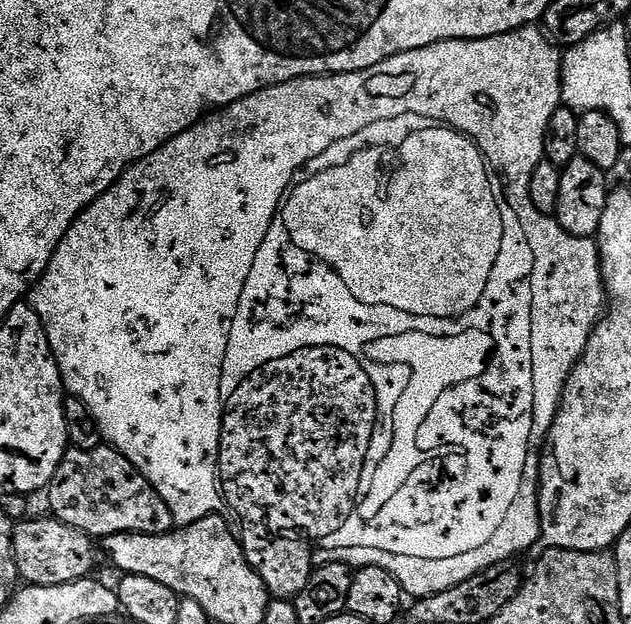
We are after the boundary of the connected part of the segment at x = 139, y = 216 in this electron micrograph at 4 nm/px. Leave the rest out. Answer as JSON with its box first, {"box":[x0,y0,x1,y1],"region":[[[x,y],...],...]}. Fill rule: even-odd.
{"box":[29,24,605,600],"region":[[[532,24],[532,25],[530,25],[530,26],[522,26],[522,27],[521,27],[521,28],[517,28],[517,29],[516,29],[516,30],[514,30],[514,31],[513,31],[513,32],[505,32],[505,33],[504,33],[504,34],[502,34],[502,35],[501,35],[501,36],[489,36],[489,37],[488,37],[488,38],[454,38],[454,39],[453,39],[453,40],[449,40],[449,41],[448,41],[448,42],[438,42],[438,43],[437,43],[437,44],[429,44],[429,45],[428,45],[428,46],[426,46],[426,47],[425,47],[425,48],[421,48],[421,49],[420,49],[420,50],[410,50],[410,51],[409,51],[409,52],[401,52],[401,53],[400,53],[400,54],[398,54],[398,55],[397,55],[397,56],[393,56],[393,57],[392,57],[392,58],[387,58],[387,59],[385,59],[385,61],[383,61],[383,62],[382,62],[382,63],[381,63],[381,64],[377,64],[377,65],[376,65],[376,66],[374,66],[374,67],[373,67],[373,68],[365,68],[365,69],[364,69],[364,70],[358,70],[358,71],[357,71],[357,72],[353,72],[353,73],[352,73],[352,74],[321,74],[321,75],[318,75],[318,76],[308,76],[308,77],[305,77],[305,78],[294,78],[294,79],[293,79],[293,80],[289,80],[289,81],[288,81],[288,82],[279,82],[279,83],[277,83],[277,85],[276,85],[276,86],[266,86],[266,87],[265,87],[265,88],[264,88],[264,90],[258,90],[258,91],[257,91],[257,92],[253,92],[253,93],[252,93],[252,94],[250,94],[250,95],[249,95],[249,96],[245,96],[245,97],[244,97],[244,98],[242,98],[242,99],[241,99],[241,100],[237,100],[237,101],[236,101],[236,102],[234,102],[234,103],[233,103],[233,104],[229,104],[229,105],[228,105],[228,106],[224,106],[224,107],[222,107],[222,108],[219,108],[219,109],[216,109],[216,110],[215,110],[215,111],[214,111],[214,112],[211,112],[211,113],[208,113],[208,114],[207,114],[207,115],[206,115],[206,116],[204,116],[204,117],[202,117],[202,118],[200,118],[200,119],[199,119],[199,121],[198,121],[198,122],[196,122],[196,123],[195,123],[195,125],[193,125],[193,126],[190,126],[190,127],[189,127],[189,128],[188,128],[188,130],[186,130],[186,131],[185,131],[185,132],[181,132],[181,133],[180,133],[180,134],[179,134],[179,135],[177,135],[177,136],[176,136],[176,138],[174,138],[174,139],[173,139],[173,140],[169,140],[169,141],[168,141],[168,142],[166,142],[166,144],[164,144],[164,146],[162,146],[162,147],[161,147],[161,148],[157,148],[157,152],[153,152],[153,153],[152,153],[152,154],[150,154],[150,155],[149,155],[149,156],[145,156],[145,157],[144,157],[144,158],[142,158],[142,160],[141,160],[141,161],[139,161],[139,162],[135,162],[135,163],[134,163],[134,164],[133,164],[133,165],[132,165],[132,166],[131,166],[131,167],[129,167],[129,168],[128,168],[128,170],[126,170],[126,171],[125,171],[125,172],[124,172],[124,173],[123,173],[123,174],[122,174],[122,176],[121,176],[121,177],[120,177],[120,178],[119,178],[119,179],[117,179],[117,181],[115,181],[115,182],[114,182],[114,184],[113,184],[113,185],[111,185],[111,186],[110,186],[110,187],[109,187],[109,189],[107,189],[107,190],[106,190],[106,191],[105,191],[105,192],[104,192],[104,194],[102,194],[102,196],[101,196],[101,197],[100,197],[100,198],[98,198],[98,199],[97,199],[97,200],[93,200],[93,201],[92,201],[92,202],[90,202],[90,204],[88,204],[88,205],[87,205],[87,207],[85,207],[85,209],[84,209],[84,210],[83,210],[83,211],[82,211],[82,212],[80,212],[80,213],[79,213],[79,214],[78,214],[78,215],[77,215],[77,216],[76,216],[76,218],[75,218],[75,223],[74,223],[74,224],[72,224],[72,225],[71,225],[71,227],[70,227],[70,228],[69,228],[69,232],[65,232],[65,236],[64,236],[64,237],[63,237],[63,239],[62,239],[62,240],[61,240],[61,244],[60,244],[60,245],[59,245],[59,246],[58,246],[58,248],[56,248],[56,249],[55,249],[55,251],[54,251],[54,252],[53,252],[53,256],[52,256],[52,257],[51,257],[51,258],[50,258],[50,260],[48,260],[48,261],[47,261],[47,267],[46,267],[46,268],[45,268],[45,272],[44,272],[44,273],[43,273],[43,274],[42,274],[42,275],[41,275],[41,277],[39,277],[39,280],[38,280],[38,282],[36,282],[36,283],[35,283],[35,285],[34,285],[34,287],[33,287],[33,289],[32,289],[32,290],[31,290],[31,291],[30,291],[30,294],[29,294],[29,305],[31,305],[31,306],[32,306],[32,308],[33,308],[33,309],[35,309],[35,311],[36,311],[36,312],[37,312],[37,316],[38,316],[38,317],[39,317],[39,318],[40,318],[40,319],[42,319],[42,321],[43,321],[43,327],[44,327],[44,328],[45,328],[45,336],[49,336],[49,344],[50,344],[50,345],[51,345],[51,351],[52,351],[52,352],[53,352],[53,356],[54,356],[54,357],[55,357],[55,359],[56,359],[56,360],[57,360],[57,364],[58,364],[58,365],[59,365],[59,371],[60,371],[60,372],[61,372],[61,376],[62,376],[62,377],[63,377],[63,388],[64,388],[64,391],[66,391],[66,393],[67,393],[67,394],[68,394],[68,395],[70,395],[70,397],[73,397],[73,398],[76,398],[76,399],[77,399],[77,400],[81,400],[81,401],[82,401],[82,402],[83,402],[83,403],[84,403],[84,404],[85,404],[85,408],[89,408],[89,412],[90,412],[90,413],[91,413],[91,415],[92,415],[92,416],[93,416],[93,420],[97,420],[97,424],[98,424],[98,425],[99,425],[99,431],[101,431],[101,433],[102,433],[102,434],[103,434],[103,441],[104,441],[104,443],[106,443],[106,445],[108,445],[108,446],[112,446],[112,447],[113,447],[113,448],[114,448],[114,450],[119,450],[119,451],[120,451],[120,452],[121,452],[121,453],[122,453],[122,454],[124,454],[124,456],[126,456],[126,458],[127,458],[127,459],[128,459],[128,460],[129,460],[129,464],[133,464],[133,465],[134,465],[134,466],[135,466],[135,467],[136,467],[136,468],[138,468],[138,469],[139,469],[139,471],[141,471],[141,472],[142,472],[142,474],[143,474],[143,475],[144,475],[144,476],[145,476],[145,480],[149,480],[149,484],[153,484],[153,488],[154,488],[154,489],[155,489],[155,491],[157,491],[157,493],[159,493],[159,495],[160,495],[160,496],[161,496],[161,500],[165,500],[165,504],[166,504],[166,505],[167,505],[167,507],[168,507],[168,508],[169,508],[169,512],[170,512],[170,513],[171,513],[171,515],[172,515],[172,516],[173,516],[173,520],[174,520],[174,521],[175,521],[175,526],[176,526],[176,527],[179,527],[179,528],[182,528],[182,527],[184,527],[184,526],[191,526],[191,525],[192,525],[192,524],[194,524],[194,522],[196,522],[196,521],[197,521],[197,520],[201,520],[201,519],[202,519],[202,518],[208,518],[208,516],[210,516],[210,514],[219,514],[219,513],[220,513],[220,511],[222,511],[222,509],[221,509],[221,508],[222,508],[222,506],[223,506],[223,494],[224,494],[224,496],[225,496],[225,497],[227,497],[227,502],[228,502],[228,504],[229,504],[229,505],[231,505],[231,506],[232,506],[232,508],[233,508],[233,509],[235,509],[235,510],[236,510],[236,512],[237,512],[237,513],[239,513],[239,518],[240,518],[240,520],[241,520],[241,521],[243,521],[243,534],[242,534],[242,530],[241,530],[241,541],[242,541],[242,544],[243,544],[243,551],[244,551],[244,552],[245,552],[245,556],[246,556],[246,557],[247,557],[247,559],[248,559],[248,560],[249,560],[249,564],[250,564],[250,565],[251,565],[251,567],[252,567],[252,568],[254,568],[254,570],[256,570],[256,571],[257,571],[257,572],[258,572],[258,574],[259,574],[259,575],[260,575],[260,576],[261,576],[261,580],[262,580],[262,581],[263,581],[263,583],[265,583],[265,584],[266,584],[266,586],[267,586],[267,593],[268,593],[268,595],[271,595],[271,596],[274,596],[274,597],[275,597],[275,598],[286,598],[286,599],[288,599],[288,600],[291,600],[291,599],[294,599],[294,597],[295,597],[295,595],[296,595],[296,594],[300,594],[300,592],[301,592],[301,591],[302,591],[302,590],[303,590],[303,589],[304,589],[304,588],[305,588],[305,584],[309,584],[309,580],[310,580],[310,579],[311,579],[311,571],[312,571],[312,569],[313,569],[313,563],[314,563],[314,560],[315,560],[315,548],[316,548],[316,546],[318,546],[318,545],[319,545],[319,542],[320,542],[320,541],[321,541],[321,540],[325,540],[325,539],[326,539],[326,538],[331,538],[331,537],[332,537],[332,536],[333,536],[333,532],[334,532],[334,531],[335,531],[335,527],[337,527],[337,526],[340,526],[340,525],[341,525],[341,524],[345,524],[345,520],[346,520],[346,519],[347,519],[347,518],[348,518],[348,517],[349,517],[349,516],[353,516],[353,512],[358,512],[358,510],[359,510],[359,506],[360,506],[360,505],[361,505],[361,500],[365,500],[365,496],[369,496],[369,488],[370,488],[370,487],[371,487],[371,482],[375,482],[375,486],[376,486],[376,487],[377,487],[377,489],[376,489],[376,490],[375,490],[375,494],[374,494],[374,496],[373,496],[373,501],[375,501],[375,502],[379,502],[379,501],[380,501],[380,500],[381,500],[381,499],[382,499],[382,498],[383,498],[383,497],[384,497],[384,498],[399,498],[399,497],[400,497],[400,496],[401,496],[401,495],[403,495],[403,479],[405,479],[405,481],[407,481],[407,526],[406,526],[406,528],[405,528],[405,529],[403,529],[403,530],[394,530],[394,526],[395,526],[395,525],[396,525],[396,524],[397,524],[397,523],[396,523],[396,522],[375,522],[375,523],[374,523],[374,524],[373,524],[373,525],[372,525],[372,526],[370,526],[370,527],[369,527],[369,528],[365,528],[365,529],[363,529],[363,530],[359,530],[359,535],[361,535],[361,536],[365,536],[365,537],[367,537],[367,539],[369,539],[369,540],[373,540],[373,541],[375,541],[375,542],[379,542],[379,546],[339,546],[339,562],[345,562],[345,563],[348,563],[348,564],[350,564],[350,565],[351,565],[351,566],[352,566],[352,567],[355,567],[355,568],[358,568],[358,567],[360,567],[360,566],[376,566],[376,567],[377,567],[377,568],[385,568],[385,569],[386,569],[386,570],[387,570],[387,571],[389,571],[389,572],[390,572],[390,574],[392,574],[392,576],[393,576],[393,577],[394,577],[394,578],[396,578],[396,580],[398,580],[398,581],[399,581],[399,583],[400,583],[400,584],[402,584],[402,585],[403,585],[403,592],[404,592],[404,595],[407,595],[407,596],[410,596],[410,597],[411,597],[411,598],[412,598],[412,599],[415,599],[415,600],[418,600],[418,599],[421,599],[421,598],[427,598],[427,597],[428,597],[428,596],[430,596],[430,594],[436,594],[436,593],[437,593],[437,592],[445,592],[445,591],[446,591],[446,590],[448,590],[448,589],[449,589],[449,588],[453,588],[453,587],[454,587],[454,586],[456,586],[456,585],[457,585],[457,584],[461,584],[461,583],[462,583],[462,582],[464,582],[464,581],[465,581],[465,580],[469,580],[469,579],[470,579],[470,578],[472,578],[472,577],[473,577],[473,575],[474,575],[474,574],[480,574],[480,572],[481,572],[481,571],[483,571],[483,570],[484,570],[484,569],[485,569],[485,568],[489,568],[489,567],[490,567],[490,566],[498,566],[498,565],[500,565],[500,564],[503,564],[503,563],[506,563],[506,562],[507,562],[507,561],[508,561],[508,560],[511,560],[511,557],[513,557],[513,556],[514,556],[514,554],[519,554],[519,553],[521,553],[521,552],[522,552],[522,550],[527,550],[527,549],[529,549],[529,548],[530,548],[530,546],[531,546],[531,545],[533,545],[533,544],[534,544],[534,542],[535,542],[535,541],[536,541],[536,542],[537,542],[537,543],[538,543],[538,542],[539,542],[539,541],[540,541],[540,538],[541,538],[541,531],[540,531],[540,528],[539,528],[539,464],[540,464],[540,461],[541,461],[541,447],[542,447],[542,446],[543,446],[543,445],[544,445],[544,443],[546,443],[546,440],[547,440],[547,434],[548,434],[548,432],[550,432],[550,430],[551,430],[551,425],[552,425],[552,424],[553,424],[553,420],[554,420],[554,419],[555,419],[555,414],[556,414],[556,412],[558,412],[558,411],[559,411],[559,401],[561,401],[561,399],[563,399],[563,389],[564,389],[564,388],[565,388],[565,384],[566,384],[566,383],[567,383],[567,381],[568,381],[568,380],[569,380],[569,376],[570,376],[570,375],[571,375],[571,373],[572,373],[572,372],[573,372],[573,371],[575,371],[575,366],[576,366],[576,365],[577,365],[577,363],[579,363],[579,359],[580,359],[580,358],[582,358],[582,356],[583,356],[583,350],[584,350],[584,348],[585,348],[585,347],[586,347],[586,346],[587,346],[587,342],[588,342],[588,341],[589,341],[589,340],[590,340],[590,339],[591,339],[591,333],[592,333],[592,332],[593,332],[593,331],[595,331],[595,327],[596,327],[596,326],[598,326],[598,325],[599,325],[599,323],[600,323],[600,321],[601,321],[601,319],[602,319],[602,318],[603,318],[603,317],[604,317],[604,314],[605,314],[605,306],[604,306],[604,310],[603,310],[603,298],[604,298],[604,299],[605,299],[605,287],[604,287],[604,285],[603,285],[603,266],[602,266],[602,265],[601,265],[601,264],[600,264],[600,262],[599,262],[599,243],[598,243],[598,241],[596,241],[596,239],[595,239],[595,238],[578,238],[578,237],[577,237],[577,236],[573,236],[573,235],[572,235],[572,234],[570,234],[570,233],[569,233],[569,232],[565,232],[565,228],[561,228],[561,224],[560,224],[560,223],[559,223],[559,222],[558,222],[558,220],[556,220],[556,219],[555,219],[555,217],[553,217],[553,216],[552,216],[552,215],[550,215],[550,214],[542,214],[542,212],[541,212],[541,211],[539,211],[539,210],[538,210],[538,211],[537,211],[537,212],[536,212],[536,214],[535,214],[535,218],[531,218],[531,222],[535,222],[535,238],[531,238],[531,242],[519,242],[519,226],[523,226],[523,222],[527,222],[527,218],[523,218],[523,206],[511,206],[511,162],[539,162],[539,161],[540,161],[540,160],[541,160],[541,159],[542,159],[542,158],[543,158],[543,141],[544,141],[544,140],[545,140],[545,132],[546,132],[546,131],[547,131],[547,129],[548,129],[548,128],[549,128],[549,120],[550,120],[550,119],[551,119],[551,117],[552,117],[552,116],[553,116],[553,112],[557,112],[557,111],[558,111],[558,110],[559,110],[559,109],[560,109],[560,108],[561,108],[561,103],[562,103],[562,100],[563,100],[563,54],[562,54],[562,53],[561,53],[561,50],[560,50],[560,47],[559,47],[559,46],[558,46],[558,45],[556,45],[556,43],[555,43],[555,42],[554,42],[554,41],[552,41],[552,39],[551,39],[551,38],[550,38],[550,37],[548,37],[548,35],[547,35],[547,34],[546,34],[546,33],[544,33],[544,31],[543,31],[543,30],[542,30],[542,29],[540,29],[540,27],[539,27],[539,26],[538,26],[538,25],[535,25],[535,24]],[[527,246],[531,246],[531,262],[527,262]],[[527,286],[531,286],[531,306],[527,306]],[[335,346],[351,346],[351,354],[367,354],[367,362],[375,362],[375,378],[377,378],[377,370],[381,370],[381,378],[383,378],[383,398],[379,398],[379,390],[375,390],[375,382],[365,382],[365,381],[364,381],[364,379],[363,379],[363,374],[360,374],[360,373],[359,373],[359,366],[357,366],[357,364],[353,364],[353,362],[355,362],[355,360],[353,360],[353,358],[351,358],[351,356],[349,356],[349,354],[343,354],[343,350],[339,350],[339,348],[337,348],[337,350],[335,350]],[[223,362],[227,362],[227,382],[223,382],[223,390],[227,390],[227,398],[231,398],[231,403],[230,403],[230,404],[229,404],[229,405],[227,405],[227,407],[226,407],[226,409],[227,409],[227,434],[225,434],[225,433],[223,433],[223,432],[222,432],[222,413],[221,413],[221,412],[220,412],[220,411],[219,411],[219,402],[220,402],[220,401],[219,401],[219,366],[223,366]],[[527,370],[531,370],[531,430],[527,430]],[[283,402],[291,402],[291,443],[290,443],[290,444],[289,444],[289,445],[288,445],[288,446],[287,446],[287,447],[285,447],[285,454],[287,454],[287,458],[282,458],[282,456],[281,456],[281,455],[279,455],[279,454],[282,454],[282,453],[279,453],[279,452],[261,452],[261,447],[260,447],[260,446],[259,446],[259,445],[258,445],[258,444],[257,444],[257,443],[255,443],[255,434],[263,434],[263,448],[267,448],[267,434],[271,434],[271,438],[275,438],[275,434],[279,434],[279,414],[287,414],[287,410],[279,410],[279,406],[283,406]]]}

